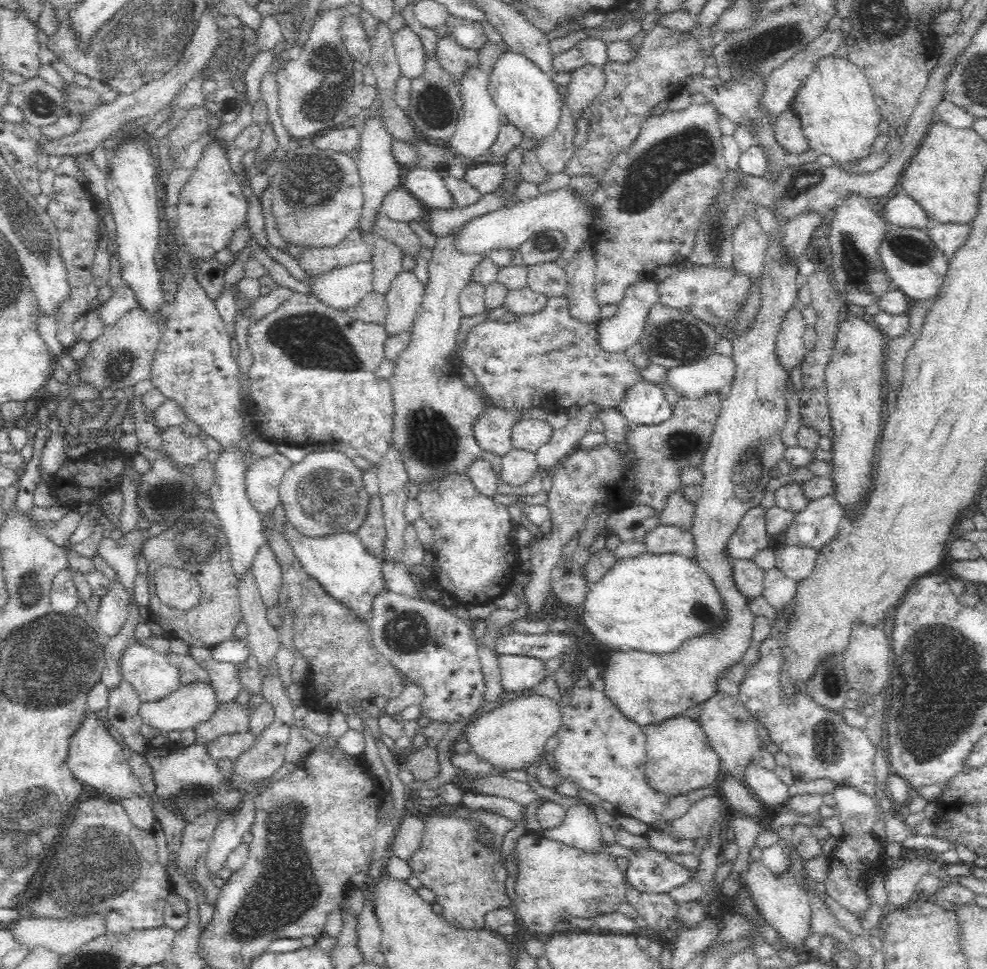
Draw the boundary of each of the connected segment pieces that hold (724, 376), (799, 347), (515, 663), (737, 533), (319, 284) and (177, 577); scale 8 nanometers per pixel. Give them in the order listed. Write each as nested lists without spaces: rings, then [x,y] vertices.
[[[714,353],[695,363],[668,369],[663,382],[667,382],[679,396],[696,399],[706,394],[716,394],[730,387],[736,376],[736,363],[732,354]]]
[[[798,304],[786,314],[775,340],[775,357],[780,368],[790,376],[790,372],[803,361],[805,346],[803,334],[805,322]]]
[[[498,654],[501,684],[505,691],[524,691],[538,687],[550,678],[546,661],[531,656]]]
[[[756,506],[748,510],[739,522],[729,541],[729,554],[733,560],[750,560],[768,547],[766,512],[767,508]]]
[[[371,261],[355,262],[345,267],[308,275],[306,282],[308,282],[309,292],[316,295],[320,302],[330,308],[347,312],[348,308],[354,308],[364,298],[364,295],[372,290],[372,276],[373,265]]]
[[[174,565],[156,569],[155,587],[158,598],[172,609],[192,608],[199,599],[200,585],[194,575]]]

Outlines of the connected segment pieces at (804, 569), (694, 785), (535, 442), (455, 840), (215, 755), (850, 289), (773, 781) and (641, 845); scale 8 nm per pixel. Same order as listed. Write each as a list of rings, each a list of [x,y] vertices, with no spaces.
[[[785,544],[775,551],[775,566],[788,578],[798,582],[812,574],[818,554],[818,549]]]
[[[681,714],[658,724],[646,725],[644,731],[647,754],[645,775],[648,786],[656,793],[672,799],[718,783],[723,771],[721,760],[697,719]]]
[[[522,420],[514,426],[511,445],[513,449],[526,450],[536,455],[553,440],[554,432],[548,420]]]
[[[435,807],[435,812],[424,818],[424,830],[421,845],[409,858],[412,876],[418,877],[422,885],[435,893],[436,902],[444,908],[443,918],[456,931],[476,931],[484,928],[484,918],[490,910],[513,907],[506,894],[506,858],[502,856],[502,842],[482,841],[482,830],[492,832],[486,822],[478,822],[464,816],[454,816],[444,808]]]
[[[252,731],[222,733],[206,742],[206,754],[216,762],[223,758],[233,761],[240,753],[252,746],[254,739],[255,734]]]
[[[852,194],[844,198],[844,202],[836,207],[828,244],[832,254],[830,268],[834,274],[833,286],[842,299],[866,308],[878,304],[878,300],[886,296],[890,290],[898,289],[898,285],[886,271],[880,248],[884,236],[888,234],[891,227],[882,212],[873,208],[866,197]]]
[[[759,760],[751,763],[746,772],[749,774],[749,787],[766,806],[780,810],[791,797],[786,781],[778,779],[775,771],[766,770]]]
[[[623,828],[616,829],[614,833],[616,833],[618,844],[632,850],[632,857],[629,858],[630,866],[626,870],[626,884],[630,884],[630,886],[646,894],[662,894],[670,893],[673,888],[687,886],[693,882],[694,869],[682,866],[680,862],[669,860],[662,851],[652,850],[653,848],[650,846],[645,834],[636,836]]]

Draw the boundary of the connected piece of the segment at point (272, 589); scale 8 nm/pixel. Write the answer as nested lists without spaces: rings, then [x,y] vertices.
[[[262,544],[254,556],[253,571],[266,608],[278,603],[281,589],[281,568],[270,546]]]

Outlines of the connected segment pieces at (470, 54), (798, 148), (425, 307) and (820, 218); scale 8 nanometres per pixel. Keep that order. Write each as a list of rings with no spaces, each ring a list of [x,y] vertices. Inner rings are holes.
[[[449,36],[437,38],[436,57],[445,72],[462,82],[473,70],[481,69],[477,50],[458,46]]]
[[[784,111],[778,115],[776,130],[778,142],[788,152],[797,155],[808,152],[809,142],[803,133],[802,119],[794,111]]]
[[[462,227],[451,230],[437,238],[432,249],[432,258],[428,262],[429,281],[426,286],[422,304],[420,304],[417,318],[412,326],[412,342],[406,346],[402,354],[395,359],[393,376],[388,378],[392,387],[394,402],[393,413],[393,440],[405,455],[406,469],[409,481],[416,484],[426,482],[428,479],[442,478],[442,475],[451,472],[467,471],[472,463],[482,458],[483,449],[480,447],[474,433],[477,419],[485,412],[484,401],[462,381],[460,370],[448,359],[452,347],[456,345],[456,336],[463,317],[459,305],[459,298],[463,288],[472,281],[474,268],[487,257],[487,252],[466,252],[457,246],[458,236]]]
[[[808,210],[808,212],[802,212],[802,214],[798,214],[798,216],[794,216],[792,220],[786,222],[786,249],[790,250],[790,255],[794,259],[812,241],[814,230],[824,224],[824,217],[824,213]]]

